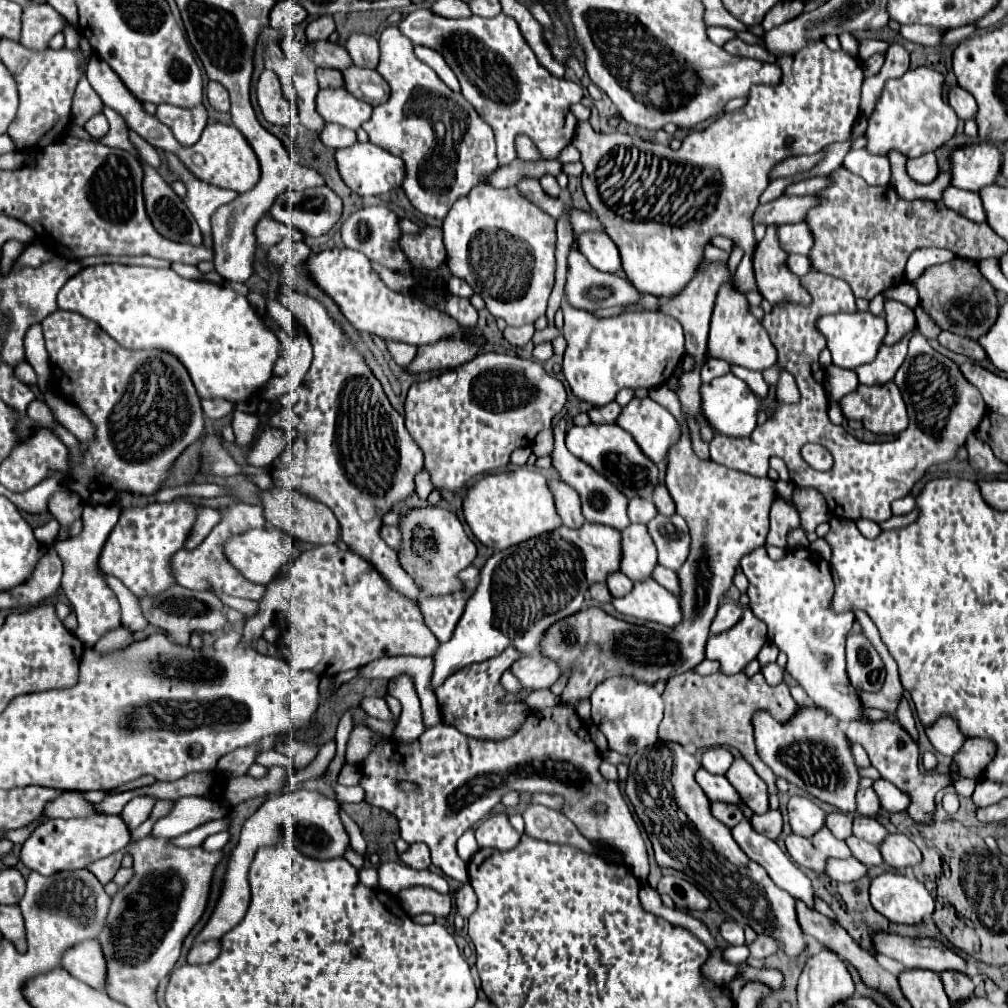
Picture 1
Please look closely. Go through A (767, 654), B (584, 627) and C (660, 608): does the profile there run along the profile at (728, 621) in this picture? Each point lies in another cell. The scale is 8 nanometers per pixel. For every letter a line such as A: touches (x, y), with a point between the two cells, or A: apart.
A: apart
B: touches (715, 616)
C: apart

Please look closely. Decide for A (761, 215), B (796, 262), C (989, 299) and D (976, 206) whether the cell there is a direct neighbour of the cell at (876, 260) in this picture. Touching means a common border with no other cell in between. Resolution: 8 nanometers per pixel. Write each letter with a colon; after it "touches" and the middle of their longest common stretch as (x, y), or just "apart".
A: touches (814, 206)
B: touches (811, 262)
C: touches (967, 257)
D: touches (962, 215)

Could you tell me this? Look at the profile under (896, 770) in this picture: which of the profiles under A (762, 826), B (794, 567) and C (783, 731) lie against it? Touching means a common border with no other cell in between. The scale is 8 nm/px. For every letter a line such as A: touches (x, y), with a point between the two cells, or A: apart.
A: apart
B: touches (853, 720)
C: touches (845, 734)

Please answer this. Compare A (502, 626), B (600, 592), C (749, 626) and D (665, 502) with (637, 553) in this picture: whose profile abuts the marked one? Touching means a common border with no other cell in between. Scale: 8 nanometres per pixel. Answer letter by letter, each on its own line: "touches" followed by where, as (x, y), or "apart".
A: touches (622, 550)
B: apart
C: apart
D: apart

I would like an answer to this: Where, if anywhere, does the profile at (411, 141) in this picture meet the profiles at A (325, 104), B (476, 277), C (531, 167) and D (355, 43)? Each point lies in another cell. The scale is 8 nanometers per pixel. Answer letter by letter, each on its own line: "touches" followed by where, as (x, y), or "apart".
A: touches (369, 118)
B: touches (459, 198)
C: touches (490, 173)
D: touches (379, 54)

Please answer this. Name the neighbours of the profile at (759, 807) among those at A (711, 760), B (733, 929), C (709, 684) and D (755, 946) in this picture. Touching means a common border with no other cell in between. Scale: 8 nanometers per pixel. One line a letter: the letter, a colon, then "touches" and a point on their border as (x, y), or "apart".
A: touches (730, 765)
B: apart
C: touches (754, 769)
D: apart

